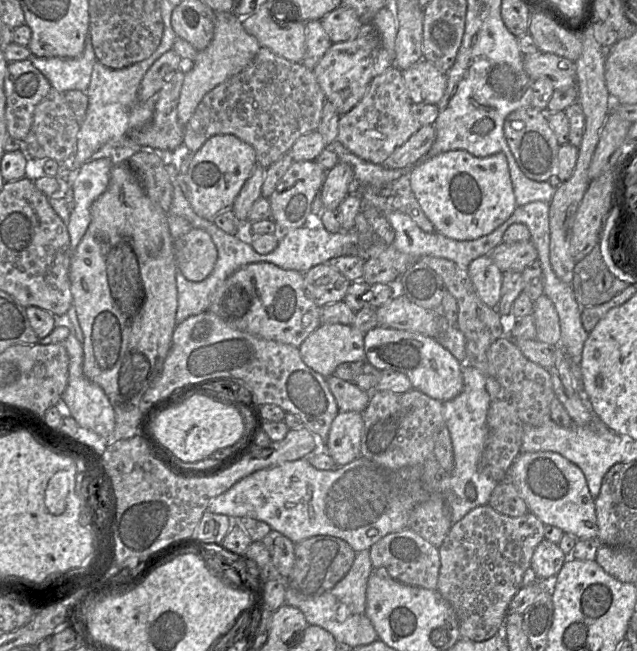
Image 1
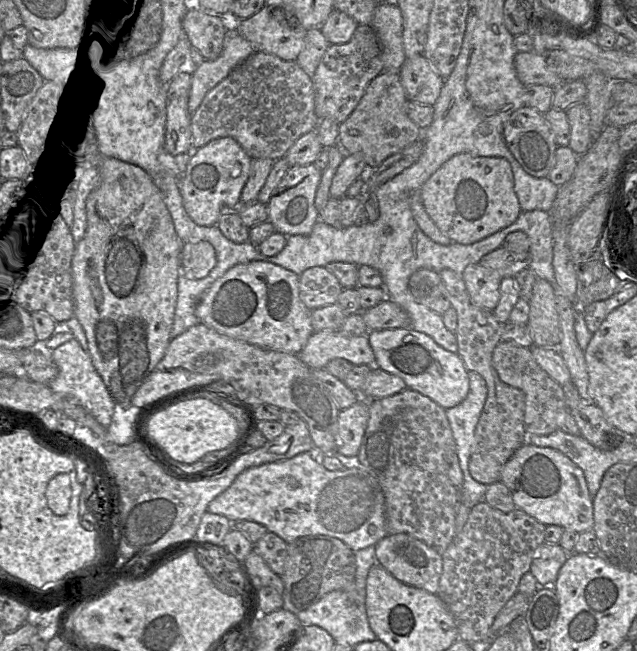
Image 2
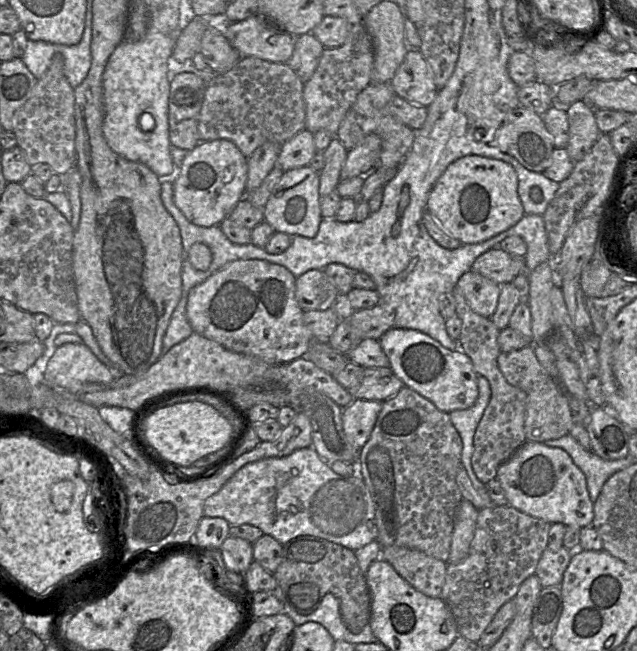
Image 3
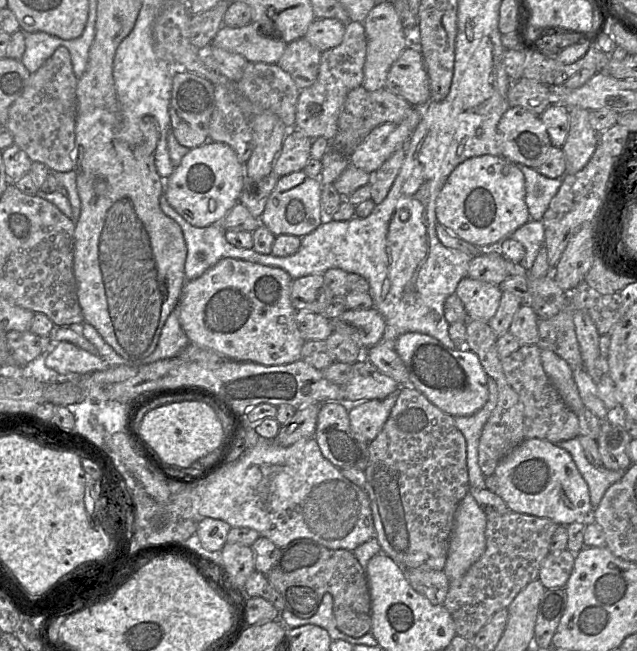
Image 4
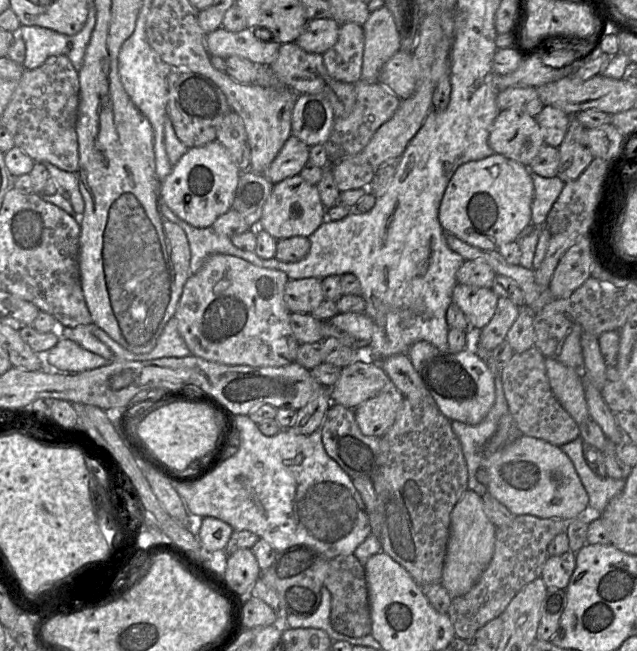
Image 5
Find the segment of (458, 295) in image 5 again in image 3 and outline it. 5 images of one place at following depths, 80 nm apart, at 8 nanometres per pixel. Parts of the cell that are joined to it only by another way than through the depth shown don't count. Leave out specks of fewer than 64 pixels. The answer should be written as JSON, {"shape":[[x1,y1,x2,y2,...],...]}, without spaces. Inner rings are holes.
{"shape":[[472,271,464,273,456,285,471,310,485,318,494,315,501,293,501,286]]}

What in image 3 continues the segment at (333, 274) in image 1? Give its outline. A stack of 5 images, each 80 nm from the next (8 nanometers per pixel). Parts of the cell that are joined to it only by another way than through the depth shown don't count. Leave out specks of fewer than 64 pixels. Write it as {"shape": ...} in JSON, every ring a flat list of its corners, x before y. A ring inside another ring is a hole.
{"shape":[[323,269,309,270,296,279,295,298,303,311,327,310,338,295,337,287]]}

